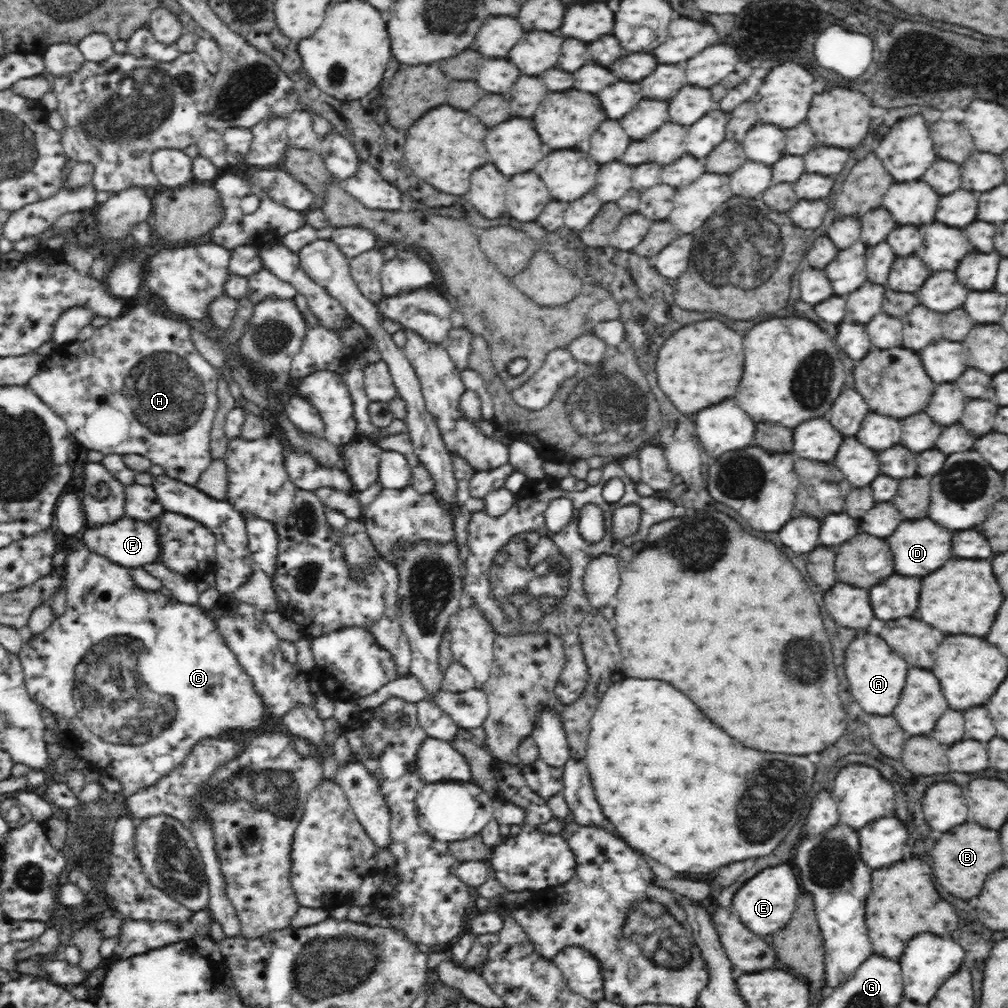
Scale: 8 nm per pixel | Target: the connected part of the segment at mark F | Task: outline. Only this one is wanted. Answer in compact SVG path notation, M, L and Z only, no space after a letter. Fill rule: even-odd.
M124 516L117 519L115 523L107 523L101 527L85 528L79 537L87 550L103 555L104 558L110 559L112 563L118 563L119 566L128 567L128 570L161 562L162 550L160 549L157 530L154 530L150 523L146 521Z

